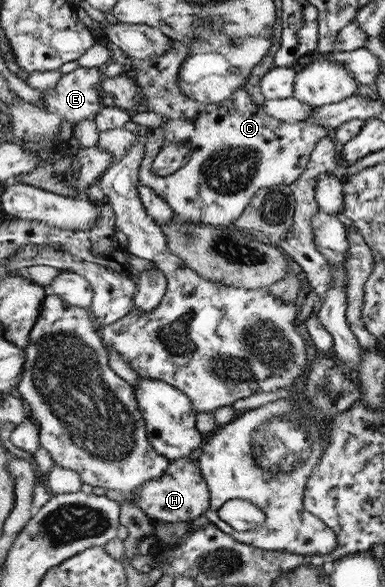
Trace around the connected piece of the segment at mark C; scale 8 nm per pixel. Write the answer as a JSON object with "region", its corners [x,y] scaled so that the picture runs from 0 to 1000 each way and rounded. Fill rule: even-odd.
{"region":[[[439,66],[442,82],[423,95],[405,95],[403,99],[374,99],[371,102],[356,102],[361,109],[351,112],[351,118],[340,121],[343,133],[351,135],[353,141],[369,150],[369,158],[374,160],[374,177],[371,187],[382,187],[387,191],[405,191],[416,196],[423,196],[431,201],[431,208],[418,215],[405,215],[392,221],[392,233],[379,242],[374,252],[374,273],[366,274],[364,286],[361,286],[361,308],[364,315],[395,319],[400,325],[418,337],[429,339],[429,344],[436,344],[436,349],[447,353],[455,361],[455,378],[494,378],[499,382],[514,383],[577,383],[579,387],[590,385],[608,385],[616,380],[616,371],[623,368],[626,363],[652,348],[652,341],[657,334],[662,334],[665,327],[673,322],[686,322],[694,319],[706,319],[714,315],[753,315],[758,310],[771,308],[782,295],[800,283],[803,267],[810,262],[810,256],[821,252],[823,240],[849,233],[852,220],[842,215],[829,215],[826,211],[813,211],[800,204],[792,206],[735,206],[730,203],[709,201],[696,189],[686,187],[683,179],[673,179],[655,172],[655,167],[647,167],[644,153],[634,148],[634,145],[623,147],[592,167],[592,170],[566,174],[564,177],[532,177],[527,174],[512,174],[506,169],[488,167],[481,160],[475,160],[465,147],[460,145],[462,138],[462,126],[468,123],[468,114],[473,112],[475,106],[486,102],[491,95],[496,95],[496,85],[491,85],[488,75],[499,72],[501,66],[486,66],[486,72],[470,70],[449,70],[449,66]],[[444,240],[460,240],[462,244],[478,245],[491,256],[499,259],[496,266],[491,266],[488,274],[465,288],[460,293],[452,293],[447,298],[408,298],[395,290],[395,279],[403,274],[408,261],[416,259],[418,254],[426,252],[429,244],[442,244]]]}

